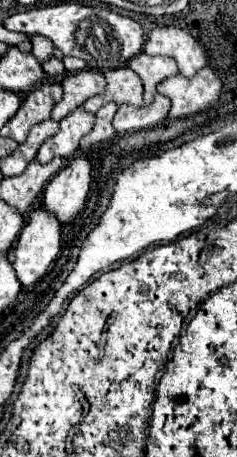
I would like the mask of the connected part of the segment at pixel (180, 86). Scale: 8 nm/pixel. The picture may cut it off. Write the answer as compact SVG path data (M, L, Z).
M203 68L195 78L183 78L181 74L163 80L157 88L159 94L171 100L169 118L185 118L197 112L205 112L221 96L221 80L211 68Z

